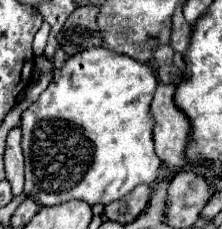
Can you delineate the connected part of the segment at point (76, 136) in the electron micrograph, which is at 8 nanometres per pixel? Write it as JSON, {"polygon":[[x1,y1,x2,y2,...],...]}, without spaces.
{"polygon":[[90,48,90,50,76,52,74,56,70,56,60,70,54,70,54,78,52,78,50,86,22,114,20,128,22,128,22,152,24,152,24,174,26,174,24,194,40,206,56,206,56,204,62,204,68,200,84,200,90,206,94,206,94,204,110,204,112,200,126,196,128,192,132,192,140,184,152,184,158,178,158,170,160,170,160,158,156,156,154,142,152,142,152,116,150,116,150,102,152,102,152,94,156,90,156,84,158,84,158,80,156,80,150,66,136,62,130,56,108,52,106,48]]}

